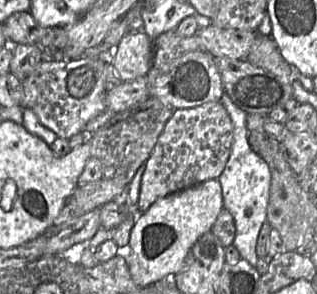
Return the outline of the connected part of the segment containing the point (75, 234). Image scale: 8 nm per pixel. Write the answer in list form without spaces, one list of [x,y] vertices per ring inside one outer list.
[[[94,208],[92,211],[80,215],[73,224],[48,238],[45,254],[60,255],[78,242],[91,240],[101,227],[99,208]]]

